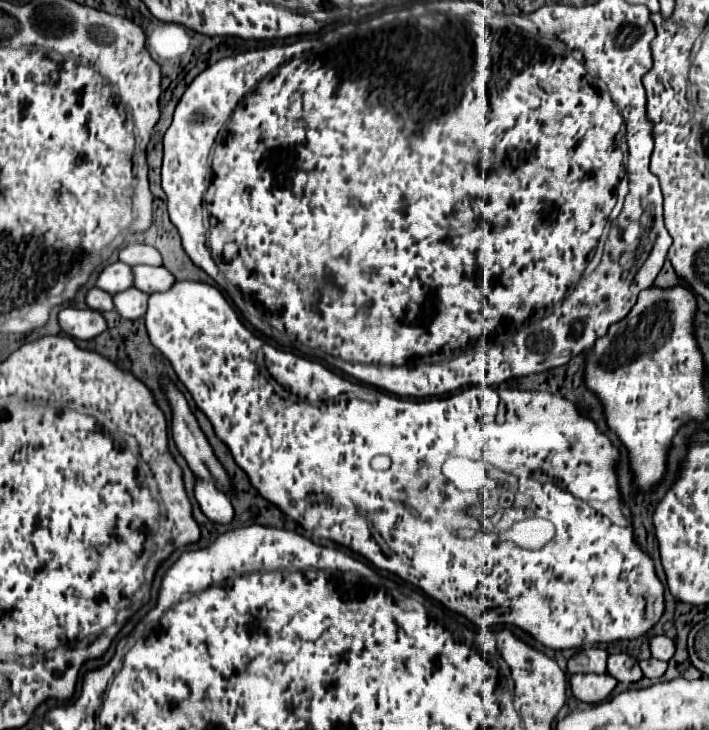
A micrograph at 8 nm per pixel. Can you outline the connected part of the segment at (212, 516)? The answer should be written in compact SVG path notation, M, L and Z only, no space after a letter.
M196 480L194 494L196 494L196 500L208 520L212 520L216 524L230 524L232 522L232 518L234 518L232 502L214 484L210 484L206 480Z

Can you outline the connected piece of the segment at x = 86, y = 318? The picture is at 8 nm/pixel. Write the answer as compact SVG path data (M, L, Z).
M64 308L60 310L60 326L62 330L78 340L90 340L96 338L106 330L106 320L96 310L80 310L80 308Z

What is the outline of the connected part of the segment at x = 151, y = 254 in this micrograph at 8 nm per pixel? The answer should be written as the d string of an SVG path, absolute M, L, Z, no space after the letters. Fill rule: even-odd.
M128 244L120 250L120 260L128 266L136 266L136 264L150 264L150 266L162 266L162 256L156 248L148 246L148 244Z

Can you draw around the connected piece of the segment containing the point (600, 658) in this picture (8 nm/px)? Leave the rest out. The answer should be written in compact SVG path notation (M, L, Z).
M584 648L568 660L568 670L570 670L570 674L574 674L574 672L606 674L606 660L608 660L606 650L602 650L602 648Z

